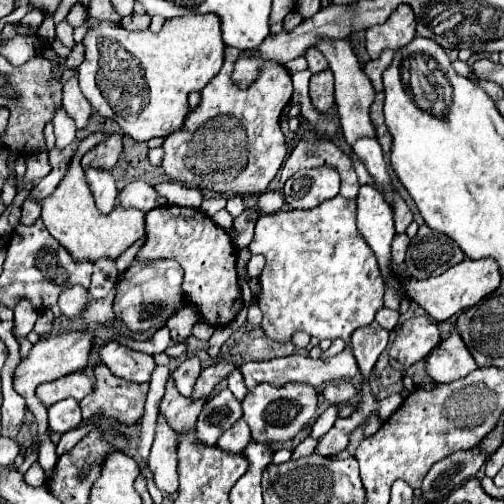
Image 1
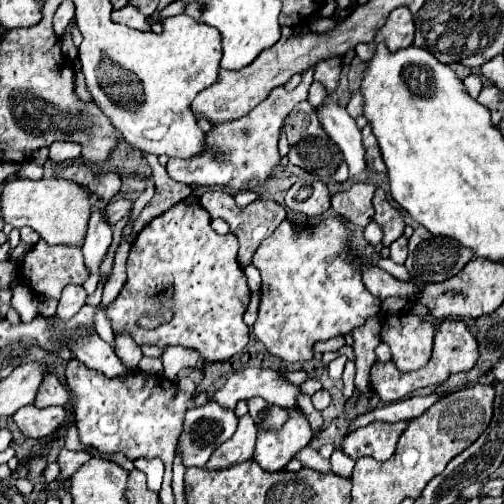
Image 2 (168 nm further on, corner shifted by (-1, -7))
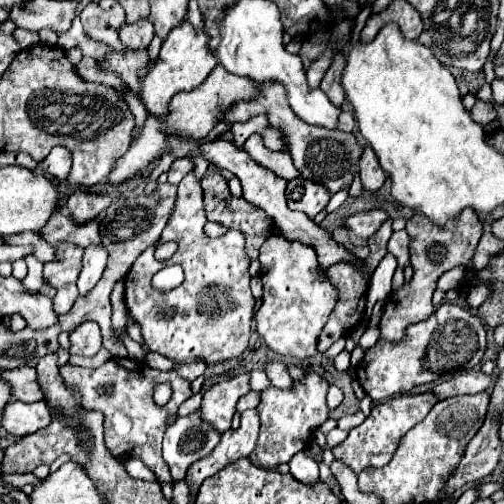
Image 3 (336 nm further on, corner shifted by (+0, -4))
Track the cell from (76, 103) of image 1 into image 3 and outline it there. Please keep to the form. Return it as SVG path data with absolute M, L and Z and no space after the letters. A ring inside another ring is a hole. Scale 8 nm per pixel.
M55 147L55 151L49 153L49 157L37 167L35 173L45 173L45 175L61 181L67 177L69 169L71 169L71 151L67 151L63 147Z

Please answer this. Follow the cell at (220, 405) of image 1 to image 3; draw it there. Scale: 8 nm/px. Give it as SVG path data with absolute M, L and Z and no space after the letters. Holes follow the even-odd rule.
M199 411L187 417L177 417L177 421L167 427L163 439L163 459L169 465L173 483L185 479L189 465L209 455L219 439L221 435L201 421Z

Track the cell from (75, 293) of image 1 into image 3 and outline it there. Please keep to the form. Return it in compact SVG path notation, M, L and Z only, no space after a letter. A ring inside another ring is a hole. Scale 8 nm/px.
M63 285L61 289L57 289L57 295L53 297L53 309L57 315L63 315L67 313L73 303L77 301L79 297L79 291L77 291L77 285Z

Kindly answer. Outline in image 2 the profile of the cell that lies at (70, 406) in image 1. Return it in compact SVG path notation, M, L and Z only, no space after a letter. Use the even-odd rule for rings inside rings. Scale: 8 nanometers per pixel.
M24 406L14 414L14 422L18 428L30 438L46 438L54 434L62 424L66 424L68 412L62 406Z

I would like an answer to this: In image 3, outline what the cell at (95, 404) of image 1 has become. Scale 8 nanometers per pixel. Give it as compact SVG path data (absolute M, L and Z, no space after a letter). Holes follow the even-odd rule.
M115 357L97 369L85 369L67 363L61 367L61 377L67 385L75 385L81 391L85 409L95 409L105 415L105 445L113 457L139 457L159 479L171 483L169 469L161 457L161 441L167 429L167 417L177 413L179 405L193 395L187 379L179 377L177 371L165 373L149 367L143 361ZM163 381L173 385L173 397L167 405L159 407L153 403L153 387Z

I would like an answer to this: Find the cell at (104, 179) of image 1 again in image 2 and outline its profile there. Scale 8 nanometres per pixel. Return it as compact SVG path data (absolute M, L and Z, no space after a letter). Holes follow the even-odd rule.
M104 200L94 202L86 242L82 246L86 266L90 268L90 278L84 282L84 290L88 294L92 294L98 286L98 266L100 266L100 262L102 262L110 242L112 242L112 224L108 224L108 220L104 216L104 208L106 208Z

